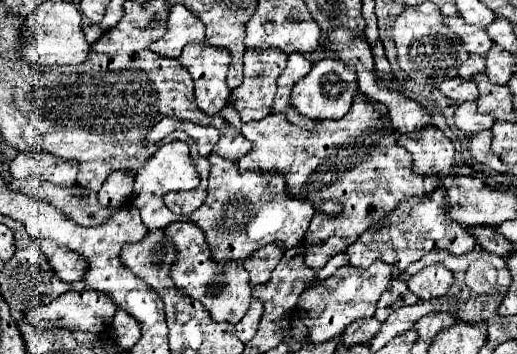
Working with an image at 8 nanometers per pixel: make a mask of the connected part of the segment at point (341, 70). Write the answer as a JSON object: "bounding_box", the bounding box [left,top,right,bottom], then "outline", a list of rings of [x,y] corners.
{"bounding_box":[292,58,358,120],"outline":[[[326,58],[326,60],[314,62],[310,74],[306,78],[302,78],[302,82],[298,82],[294,86],[294,90],[292,90],[292,104],[294,104],[294,108],[302,116],[308,116],[308,118],[314,118],[314,120],[342,118],[350,110],[356,90],[358,90],[356,70],[352,66],[346,66],[340,60]]]}

